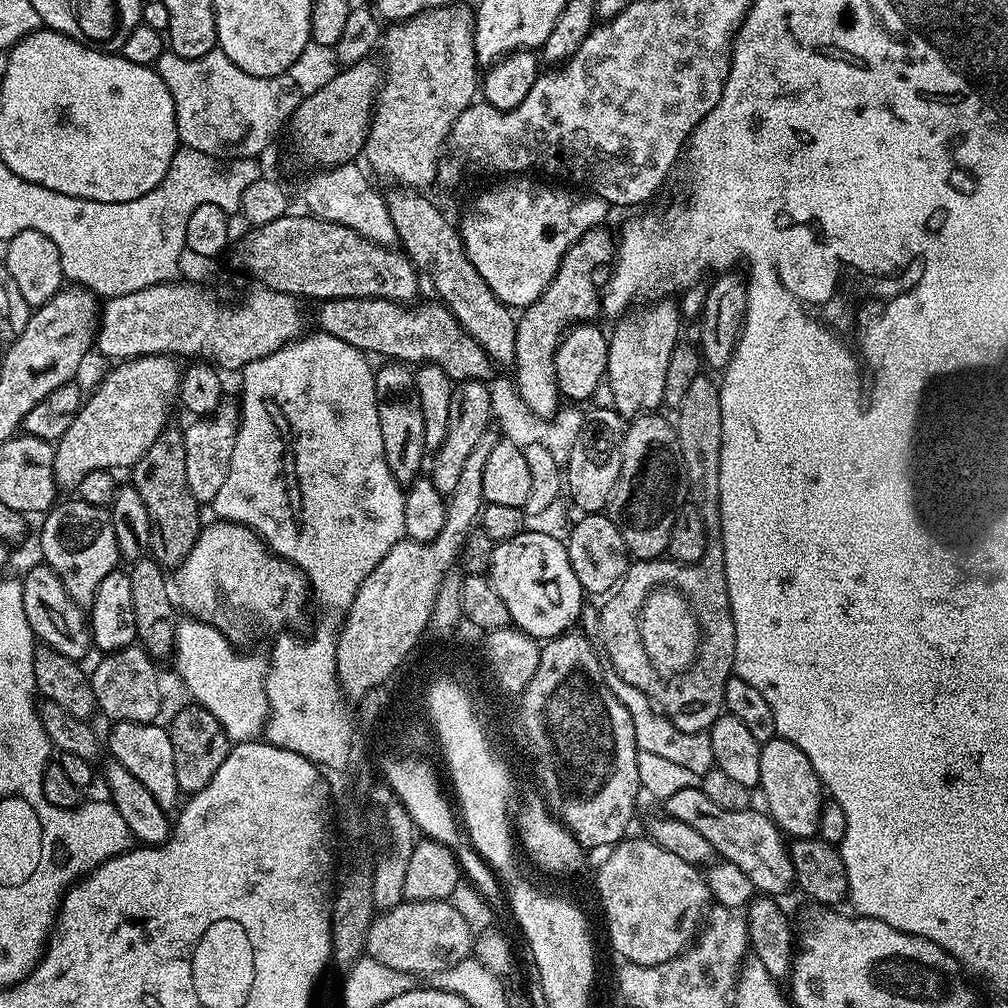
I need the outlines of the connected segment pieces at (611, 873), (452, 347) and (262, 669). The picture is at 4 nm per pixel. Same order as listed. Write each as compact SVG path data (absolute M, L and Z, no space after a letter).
M651 838L632 839L621 840L607 853L596 872L596 892L608 919L613 950L625 956L627 963L658 966L685 952L695 941L712 892L697 865L682 861Z
M342 298L341 300L325 300L319 305L320 308L316 312L316 325L315 327L321 332L330 334L334 338L342 338L342 342L350 342L350 346L354 346L359 352L365 354L371 354L373 357L384 356L380 358L387 358L392 362L407 362L412 366L423 366L426 364L437 364L447 376L449 376L454 382L459 382L461 380L482 380L487 381L489 379L488 375L494 371L494 365L489 358L489 356L484 353L482 346L478 346L478 342L474 342L474 338L470 338L470 334L466 334L462 330L462 326L454 318L454 314L443 302L435 302L436 304L420 304L421 302L413 303L409 306L407 303L398 300L371 300L370 298Z
M184 618L176 625L174 661L191 698L218 720L232 742L255 740L268 723L266 678L269 661L256 652L236 652L237 645L213 624Z

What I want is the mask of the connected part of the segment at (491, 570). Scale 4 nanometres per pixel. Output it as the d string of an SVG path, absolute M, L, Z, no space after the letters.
M525 530L514 538L501 540L493 547L486 575L492 581L494 590L498 590L498 598L506 602L506 610L510 610L512 624L538 641L547 642L563 636L575 625L572 623L576 619L581 619L586 593L574 574L574 566L570 566L568 546L563 539Z

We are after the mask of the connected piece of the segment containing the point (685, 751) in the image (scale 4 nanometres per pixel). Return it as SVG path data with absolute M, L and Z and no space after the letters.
M612 674L607 677L607 682L610 690L614 690L618 702L622 702L622 706L626 706L626 710L630 710L630 718L634 721L634 738L637 749L658 754L659 757L666 758L667 761L674 762L683 769L693 771L700 777L705 776L714 767L714 749L710 747L707 732L678 730L678 726L674 726L674 722L658 710L651 698L637 686L630 686L630 682L626 682L626 678Z

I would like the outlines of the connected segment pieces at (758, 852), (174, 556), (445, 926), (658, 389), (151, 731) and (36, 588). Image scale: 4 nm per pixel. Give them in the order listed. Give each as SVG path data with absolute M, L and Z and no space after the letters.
M699 787L679 790L673 797L663 801L662 808L665 808L664 812L669 817L698 830L710 842L717 857L738 866L738 870L751 878L757 893L780 898L783 892L793 891L796 879L788 853L789 845L771 816L763 811L754 812L751 807L740 810L723 809L717 803L710 802L710 798L706 798Z
M169 426L163 434L146 450L146 454L130 469L130 482L142 494L142 502L146 502L146 514L150 514L152 527L151 559L157 560L165 570L179 568L186 554L197 537L200 536L202 519L201 505L196 503L194 494L190 494L190 486L186 486L186 446L183 431Z
M404 900L388 911L381 911L369 926L365 949L371 959L390 966L390 970L402 970L408 976L432 976L446 971L460 960L467 960L474 952L474 933L468 920L448 900Z
M660 298L647 303L650 305L638 312L631 311L615 323L616 329L607 337L609 354L606 388L608 386L608 392L612 395L611 407L625 418L651 413L664 404L666 366L682 336L679 307L670 301Z
M125 720L113 723L106 739L106 748L112 751L111 759L126 766L126 770L130 770L130 774L134 774L134 778L138 778L146 790L150 790L158 806L172 810L172 807L175 809L181 803L182 793L175 774L174 746L171 745L169 729L164 726L159 728L158 725L156 722L139 724Z
M37 562L25 576L22 576L22 606L26 610L26 622L30 622L32 634L41 645L53 648L55 652L70 658L73 662L83 661L82 658L87 654L88 648L93 647L92 630L88 626L88 616L85 609L80 608L78 602L74 602L74 598L70 598L70 594L66 594L66 586L62 586L58 574L54 574L54 570L49 568L47 564Z

